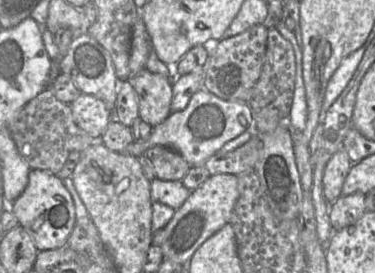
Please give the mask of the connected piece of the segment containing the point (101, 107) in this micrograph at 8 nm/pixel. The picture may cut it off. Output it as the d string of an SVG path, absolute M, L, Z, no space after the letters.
M81 93L69 105L77 126L94 140L100 140L113 118L113 112L106 108L103 101L89 94Z

